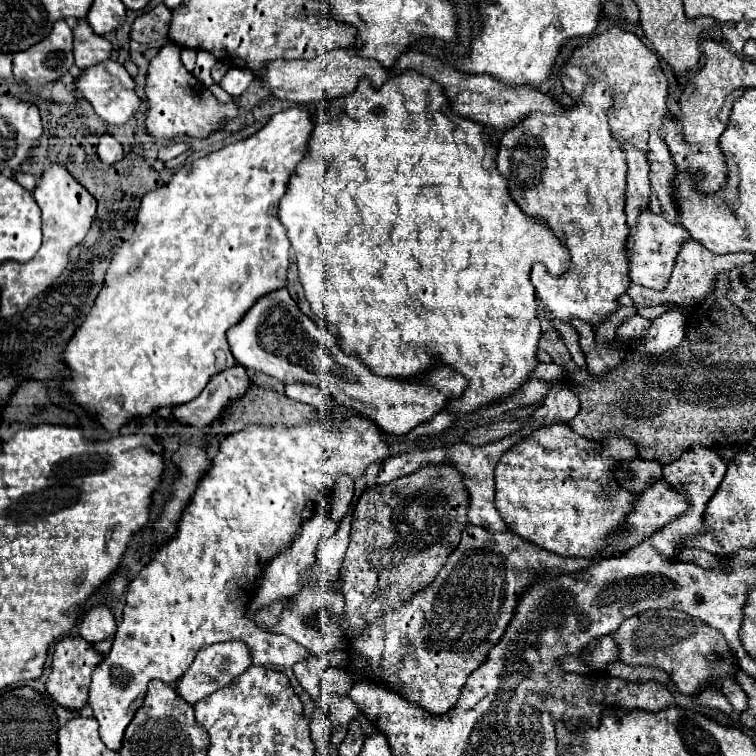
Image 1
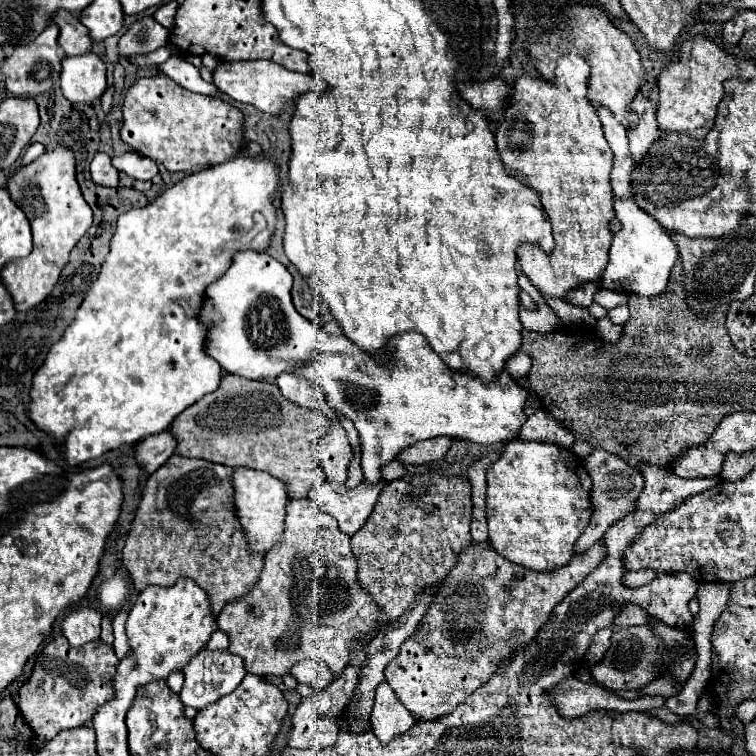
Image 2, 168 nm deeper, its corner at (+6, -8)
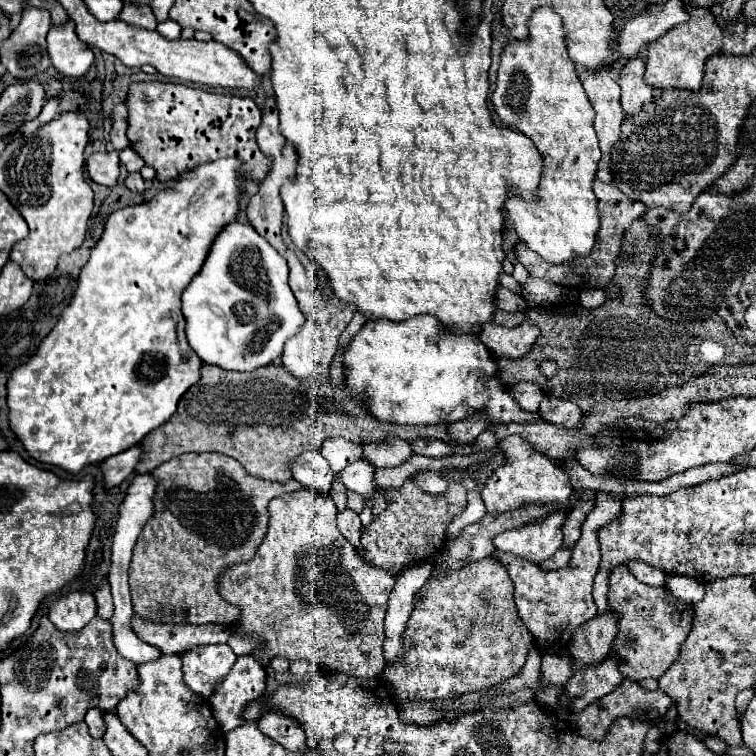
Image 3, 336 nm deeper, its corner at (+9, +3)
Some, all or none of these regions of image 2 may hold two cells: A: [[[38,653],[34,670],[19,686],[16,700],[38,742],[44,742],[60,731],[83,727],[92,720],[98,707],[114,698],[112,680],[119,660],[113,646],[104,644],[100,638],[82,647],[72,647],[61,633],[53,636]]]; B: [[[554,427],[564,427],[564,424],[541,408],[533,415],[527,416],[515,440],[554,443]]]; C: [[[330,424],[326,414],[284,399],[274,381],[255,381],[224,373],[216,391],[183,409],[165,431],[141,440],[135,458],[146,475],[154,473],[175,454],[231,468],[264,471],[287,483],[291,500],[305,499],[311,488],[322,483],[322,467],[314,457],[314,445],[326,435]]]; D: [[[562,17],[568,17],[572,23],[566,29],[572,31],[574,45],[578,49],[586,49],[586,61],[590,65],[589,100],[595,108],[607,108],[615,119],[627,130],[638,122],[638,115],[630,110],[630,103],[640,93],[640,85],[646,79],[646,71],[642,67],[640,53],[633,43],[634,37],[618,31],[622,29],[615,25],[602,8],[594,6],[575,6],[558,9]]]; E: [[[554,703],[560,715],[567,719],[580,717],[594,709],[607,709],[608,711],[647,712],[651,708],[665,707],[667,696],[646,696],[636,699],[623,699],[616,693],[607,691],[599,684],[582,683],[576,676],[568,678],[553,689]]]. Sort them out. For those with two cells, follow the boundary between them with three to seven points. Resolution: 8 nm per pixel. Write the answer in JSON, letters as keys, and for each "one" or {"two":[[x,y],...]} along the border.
{"A":"one","B":"one","C":{"two":[[169,427],[176,439],[175,453]]},"D":"one","E":"one"}

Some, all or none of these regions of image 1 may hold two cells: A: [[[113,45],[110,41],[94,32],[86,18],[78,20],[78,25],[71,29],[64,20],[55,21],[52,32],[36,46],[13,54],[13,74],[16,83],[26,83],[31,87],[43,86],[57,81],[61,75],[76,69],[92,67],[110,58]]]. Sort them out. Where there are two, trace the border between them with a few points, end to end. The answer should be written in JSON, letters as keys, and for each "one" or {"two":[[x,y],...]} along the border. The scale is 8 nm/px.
{"A":{"two":[[72,29],[72,54],[75,66]]}}

